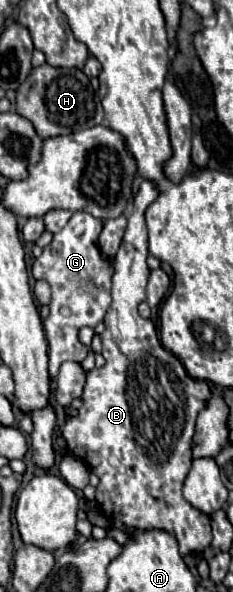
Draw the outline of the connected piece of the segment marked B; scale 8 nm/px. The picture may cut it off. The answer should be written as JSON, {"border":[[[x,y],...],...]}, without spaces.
{"border":[[[149,180],[141,182],[141,188],[131,204],[129,224],[121,242],[121,248],[115,256],[115,274],[113,274],[113,302],[111,308],[117,310],[117,326],[119,336],[113,336],[111,330],[101,334],[103,342],[103,358],[107,360],[103,368],[95,368],[87,372],[85,390],[83,390],[83,406],[77,410],[73,418],[67,418],[61,432],[65,432],[65,442],[69,452],[83,460],[91,472],[99,476],[99,486],[95,494],[95,504],[107,516],[123,522],[133,528],[169,528],[179,540],[179,550],[183,556],[191,552],[203,552],[211,544],[211,520],[209,516],[197,512],[181,494],[183,480],[191,468],[191,440],[195,432],[195,418],[199,410],[205,408],[211,398],[211,384],[203,380],[193,380],[185,370],[181,360],[167,352],[159,338],[151,320],[145,320],[137,314],[137,306],[145,300],[145,286],[149,278],[147,268],[147,236],[145,236],[145,208],[157,198],[153,192],[153,184]]]}

